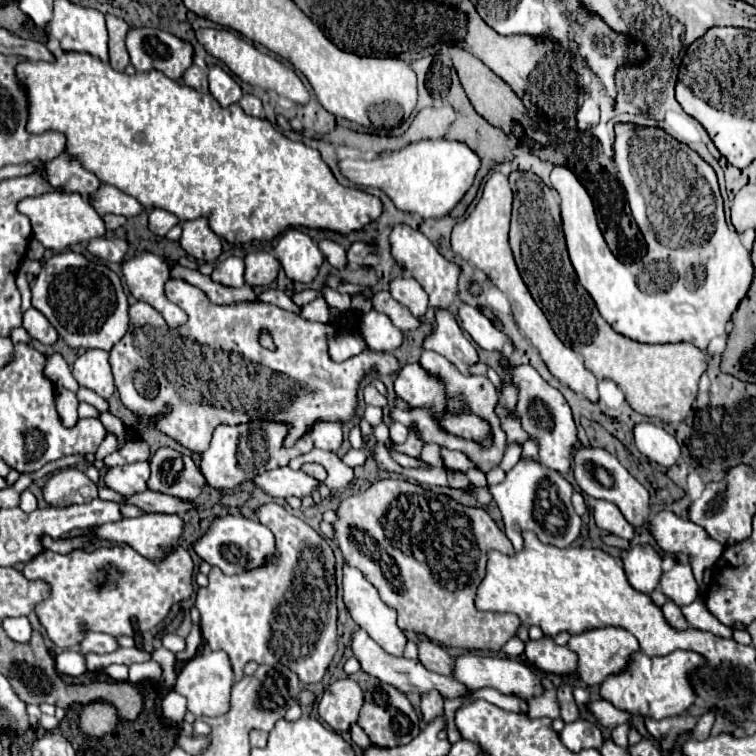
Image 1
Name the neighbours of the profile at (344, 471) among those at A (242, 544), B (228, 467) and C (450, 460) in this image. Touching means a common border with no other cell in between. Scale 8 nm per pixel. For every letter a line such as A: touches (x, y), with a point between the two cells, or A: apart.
A: apart
B: touches (299, 455)
C: apart

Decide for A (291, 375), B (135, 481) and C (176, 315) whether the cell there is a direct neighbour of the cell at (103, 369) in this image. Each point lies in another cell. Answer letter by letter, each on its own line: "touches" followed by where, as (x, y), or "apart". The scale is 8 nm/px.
A: touches (112, 371)
B: apart
C: apart

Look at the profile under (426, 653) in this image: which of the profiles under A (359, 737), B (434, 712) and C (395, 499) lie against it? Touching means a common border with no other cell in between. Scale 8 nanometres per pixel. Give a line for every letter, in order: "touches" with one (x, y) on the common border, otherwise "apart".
A: apart
B: apart
C: touches (436, 642)

